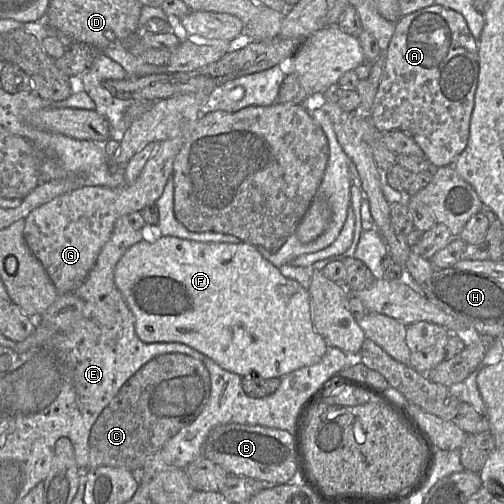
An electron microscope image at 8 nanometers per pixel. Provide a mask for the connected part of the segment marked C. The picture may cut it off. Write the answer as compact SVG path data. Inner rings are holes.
M165 353L151 359L123 384L95 421L89 437L89 464L86 470L104 466L131 472L141 469L149 457L161 450L203 411L210 390L210 375L203 362L182 353Z

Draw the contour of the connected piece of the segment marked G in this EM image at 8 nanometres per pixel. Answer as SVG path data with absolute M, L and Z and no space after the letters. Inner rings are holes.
M201 112L199 115L187 116L186 121L171 138L159 143L155 154L147 161L134 183L125 184L118 188L83 186L41 205L25 218L23 235L26 243L34 256L43 265L59 295L73 292L84 281L93 268L102 248L109 240L114 225L120 217L132 212L140 212L143 208L155 203L160 198L166 183L172 178L177 155L192 134L198 119L203 113L205 112Z

